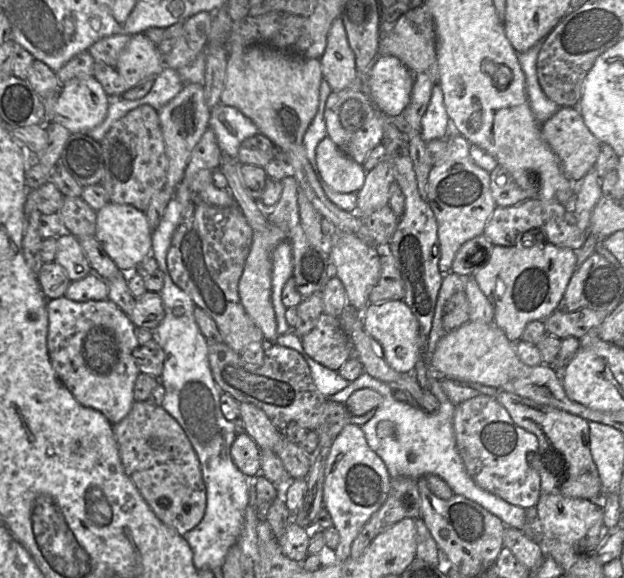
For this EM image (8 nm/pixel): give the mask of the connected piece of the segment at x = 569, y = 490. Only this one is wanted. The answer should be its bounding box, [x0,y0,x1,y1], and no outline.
[495,391,604,508]

